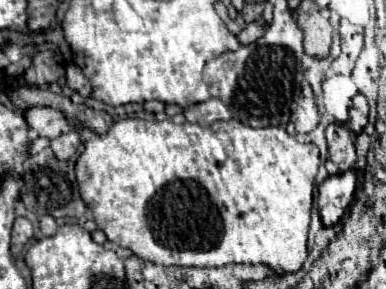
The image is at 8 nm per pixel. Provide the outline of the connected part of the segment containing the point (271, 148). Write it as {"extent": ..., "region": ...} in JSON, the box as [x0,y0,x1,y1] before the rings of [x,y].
{"extent":[23,107,319,273],"region":[[[29,107],[23,111],[25,121],[29,127],[47,139],[55,139],[59,131],[77,131],[85,149],[75,163],[75,175],[79,185],[79,195],[85,205],[91,209],[97,229],[101,229],[109,241],[115,241],[121,247],[131,249],[139,259],[151,261],[155,265],[179,265],[179,267],[221,267],[225,263],[263,263],[271,269],[281,269],[285,273],[295,273],[301,269],[303,261],[307,259],[307,231],[309,231],[309,213],[313,203],[313,181],[319,167],[319,149],[311,143],[299,143],[293,135],[285,131],[285,127],[265,127],[253,129],[237,119],[219,121],[209,127],[201,127],[197,123],[183,123],[175,125],[171,119],[167,121],[143,121],[143,119],[121,119],[111,125],[111,129],[103,135],[97,135],[93,129],[85,125],[75,125],[75,119],[67,119],[61,111],[53,107]]]}

